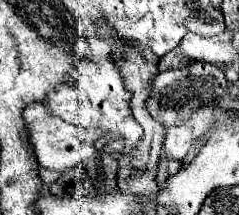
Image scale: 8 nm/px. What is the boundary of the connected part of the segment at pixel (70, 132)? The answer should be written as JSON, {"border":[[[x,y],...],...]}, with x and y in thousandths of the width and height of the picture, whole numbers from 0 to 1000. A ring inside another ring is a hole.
{"border":[[[138,474],[138,484],[105,493],[96,567],[121,595],[121,660],[138,670],[138,707],[146,707],[146,735],[155,735],[163,772],[180,772],[197,791],[280,800],[305,772],[331,772],[331,763],[356,763],[356,753],[406,763],[423,744],[423,707],[406,698],[397,660],[439,614],[414,605],[414,595],[339,595],[339,586],[314,586],[314,577],[280,577],[247,549],[222,549],[180,502],[180,474]]]}

